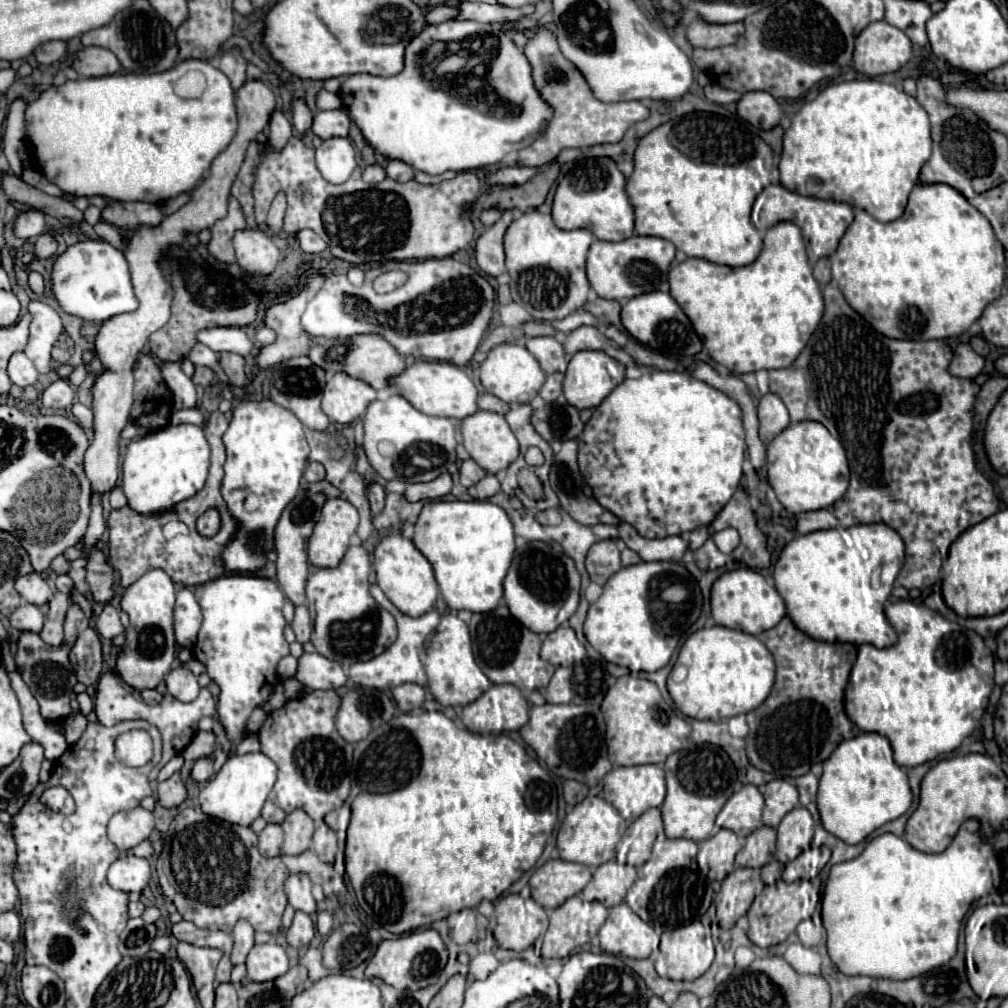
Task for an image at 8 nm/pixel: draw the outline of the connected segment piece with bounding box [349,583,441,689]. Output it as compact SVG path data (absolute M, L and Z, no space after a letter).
M371 585L371 595L373 599L383 607L387 609L395 619L397 619L397 627L399 627L399 637L397 641L385 649L385 653L369 659L369 661L357 661L351 665L349 669L349 677L361 685L361 687L371 687L371 689L393 689L397 685L403 685L403 683L419 683L419 685L427 685L427 675L425 675L425 669L419 661L419 653L423 649L423 643L427 639L427 635L439 625L439 611L437 609L431 609L427 611L425 615L421 617L409 617L409 615L403 615L387 597L385 593L379 589L379 585Z

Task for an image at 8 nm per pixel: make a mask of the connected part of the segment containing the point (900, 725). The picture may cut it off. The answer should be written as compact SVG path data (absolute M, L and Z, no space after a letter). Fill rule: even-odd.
M908 599L887 603L885 615L899 635L899 641L885 649L877 649L873 645L859 647L849 685L845 689L845 711L861 731L875 731L889 739L897 765L917 767L937 759L943 753L951 753L963 743L965 737L973 733L985 713L993 689L995 657L975 631L943 619L937 611L931 611L923 604Z

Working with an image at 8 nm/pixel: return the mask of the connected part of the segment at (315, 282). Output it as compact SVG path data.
M309 273L307 275L307 281L305 281L305 287L301 289L301 293L289 297L287 301L283 303L277 303L277 305L271 305L265 313L265 325L271 327L275 333L277 333L277 339L271 343L271 345L265 345L259 349L259 353L253 357L253 365L257 369L271 369L275 365L279 365L281 361L287 361L289 357L299 357L299 355L305 355L313 345L315 345L315 339L305 333L305 329L301 329L301 315L305 311L305 303L309 303L315 293L321 289L321 285L325 283L325 275L323 273Z

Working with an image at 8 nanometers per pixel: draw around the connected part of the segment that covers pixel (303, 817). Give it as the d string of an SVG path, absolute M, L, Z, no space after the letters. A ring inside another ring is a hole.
M297 809L285 817L283 833L285 833L283 853L285 855L299 855L299 853L307 851L311 845L313 819L305 811Z

